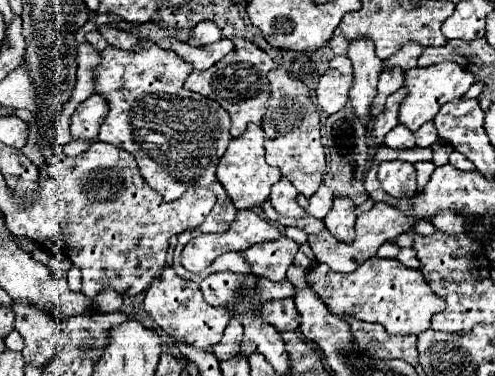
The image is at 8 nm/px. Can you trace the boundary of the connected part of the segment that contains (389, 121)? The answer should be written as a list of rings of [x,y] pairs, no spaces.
[[[404,87],[398,89],[394,95],[390,95],[388,101],[386,101],[384,111],[372,123],[372,135],[374,135],[376,147],[382,147],[386,133],[398,125],[398,107],[400,107],[404,97],[406,97],[406,89]]]

